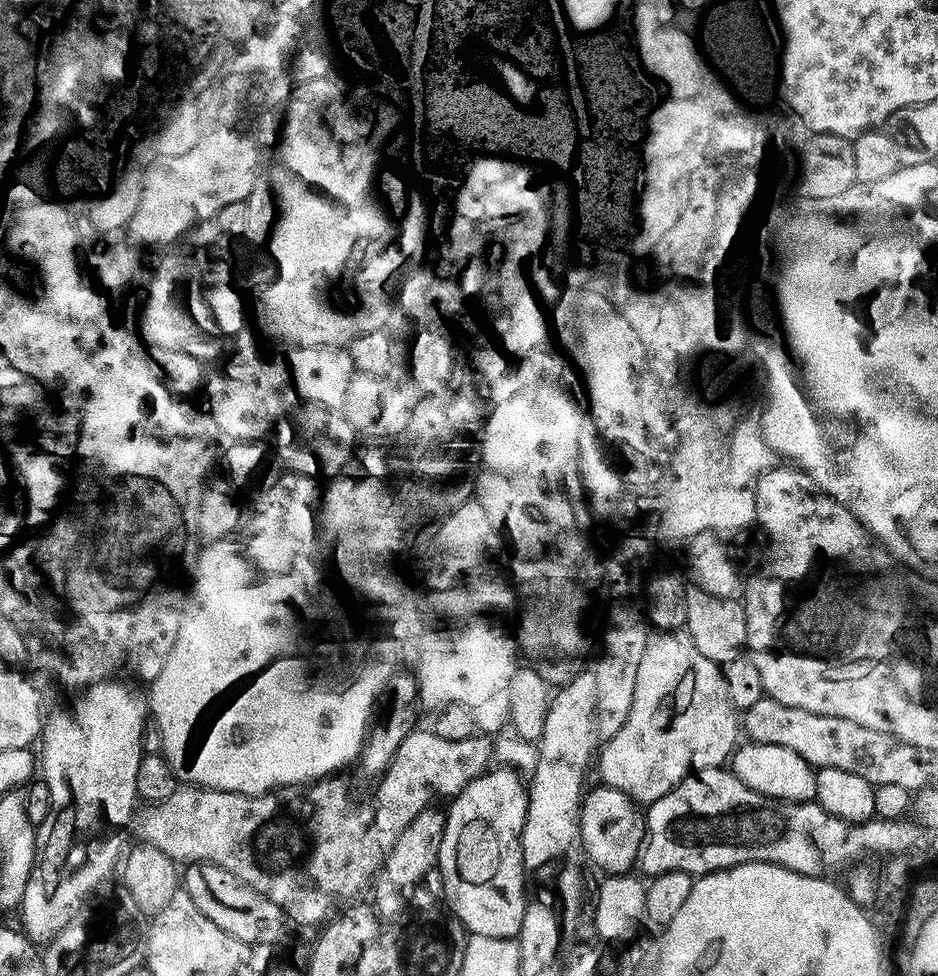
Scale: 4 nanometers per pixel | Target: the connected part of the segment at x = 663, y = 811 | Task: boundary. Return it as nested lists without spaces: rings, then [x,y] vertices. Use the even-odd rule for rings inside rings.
[[[704,766],[701,768],[701,772],[699,770],[693,771],[682,782],[678,782],[678,786],[674,786],[666,794],[662,794],[662,798],[658,798],[653,804],[647,805],[646,815],[644,816],[644,843],[640,845],[640,855],[638,857],[638,868],[645,872],[645,877],[661,876],[667,872],[685,872],[694,878],[699,878],[708,875],[710,872],[721,872],[724,868],[733,868],[739,864],[777,864],[803,876],[823,877],[825,874],[832,874],[828,872],[836,872],[839,868],[844,867],[844,869],[847,869],[855,862],[863,861],[860,860],[863,856],[880,856],[879,858],[884,858],[900,853],[908,854],[911,853],[911,848],[916,848],[920,844],[921,827],[914,822],[910,824],[908,822],[909,819],[882,820],[873,818],[864,824],[847,824],[845,820],[834,818],[829,812],[822,810],[820,805],[815,802],[785,802],[783,800],[771,800],[768,796],[758,794],[732,775],[727,767],[709,768]]]

